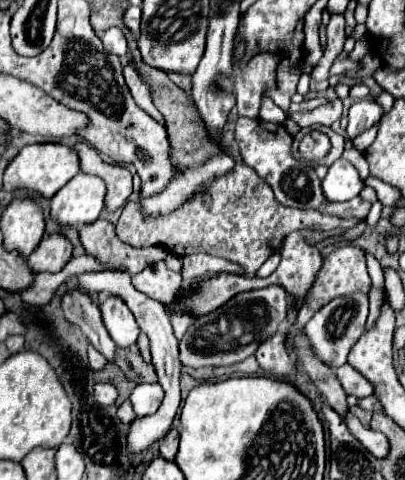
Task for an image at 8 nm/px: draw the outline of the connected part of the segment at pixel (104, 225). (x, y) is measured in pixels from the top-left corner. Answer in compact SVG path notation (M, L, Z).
M98 219L82 227L80 241L88 255L98 257L98 261L104 261L104 265L112 265L112 271L120 269L128 275L140 273L140 269L144 269L148 263L166 257L166 249L162 247L134 249L128 243L122 243L114 233L114 225L106 219Z

